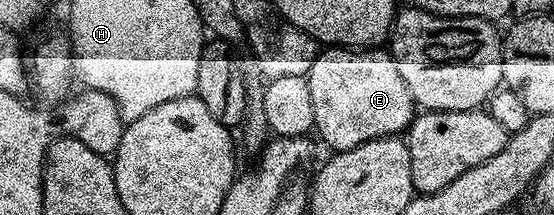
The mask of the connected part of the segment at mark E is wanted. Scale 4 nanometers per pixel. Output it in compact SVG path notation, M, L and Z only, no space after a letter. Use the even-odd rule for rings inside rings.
M336 45L330 46L328 49L322 50L317 54L315 61L311 65L307 78L309 80L309 84L311 85L311 101L315 108L315 121L313 122L313 126L316 134L321 134L322 141L325 142L327 146L333 147L329 149L332 149L334 152L350 151L359 145L363 145L367 141L371 141L372 139L382 139L388 135L400 136L415 118L415 104L413 98L411 97L411 93L407 89L407 85L403 82L403 77L399 73L399 65L395 65L393 56L386 53L384 50L346 49Z

